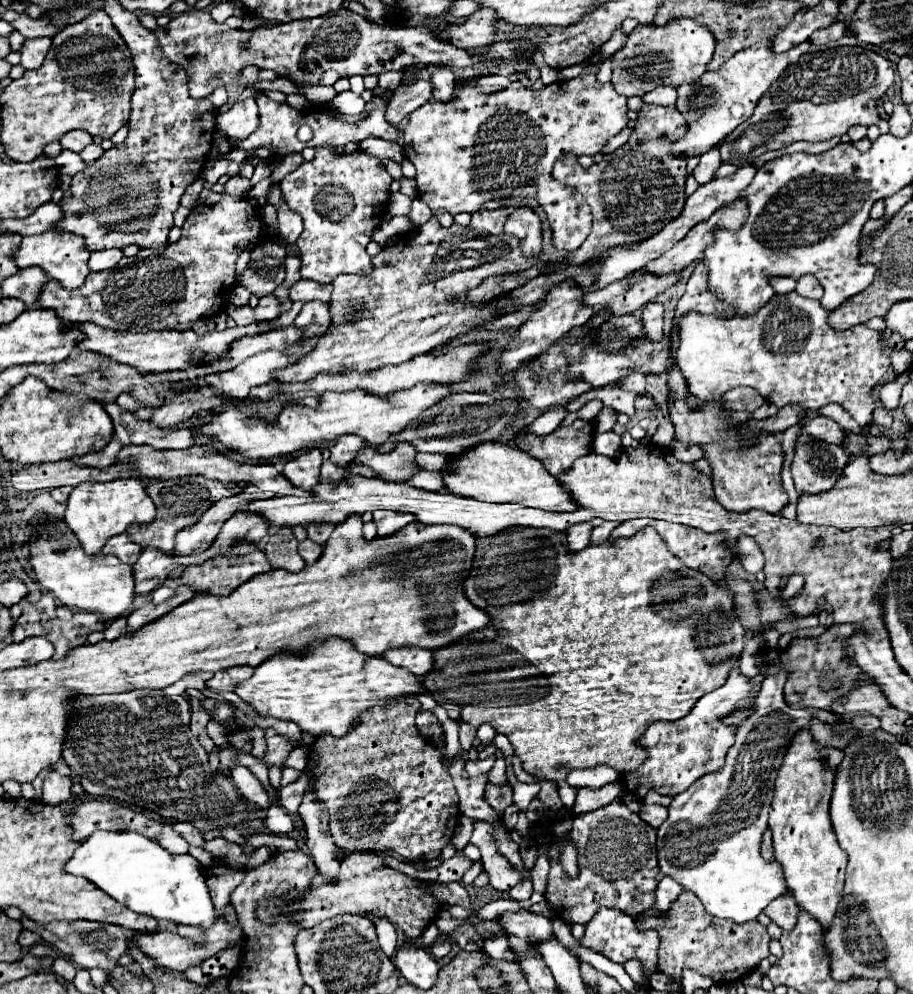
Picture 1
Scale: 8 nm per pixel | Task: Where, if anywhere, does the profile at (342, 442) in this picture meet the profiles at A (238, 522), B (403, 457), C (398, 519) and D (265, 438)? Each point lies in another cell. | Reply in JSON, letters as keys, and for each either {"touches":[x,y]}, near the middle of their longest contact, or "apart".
{"A":"apart","B":{"touches":[356,452]},"C":"apart","D":{"touches":[351,434]}}

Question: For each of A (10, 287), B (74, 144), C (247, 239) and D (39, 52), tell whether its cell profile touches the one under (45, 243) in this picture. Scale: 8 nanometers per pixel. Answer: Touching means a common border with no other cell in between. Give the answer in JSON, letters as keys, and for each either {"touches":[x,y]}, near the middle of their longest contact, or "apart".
{"A":{"touches":[38,267]},"B":"apart","C":{"touches":[65,286]},"D":"apart"}

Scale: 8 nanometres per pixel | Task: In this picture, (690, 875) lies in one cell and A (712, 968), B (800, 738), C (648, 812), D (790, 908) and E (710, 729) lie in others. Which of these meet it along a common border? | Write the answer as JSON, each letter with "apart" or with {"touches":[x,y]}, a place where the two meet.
{"A":{"touches":[712,914]},"B":{"touches":[777,775]},"C":{"touches":[664,820]},"D":{"touches":[773,899]},"E":{"touches":[715,769]}}

